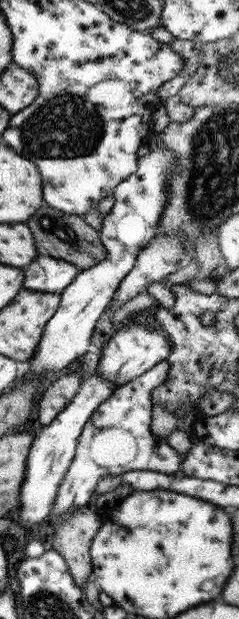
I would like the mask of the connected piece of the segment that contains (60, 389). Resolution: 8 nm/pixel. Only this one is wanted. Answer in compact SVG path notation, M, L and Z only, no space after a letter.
M76 370L76 374L61 373L57 375L38 401L38 420L40 424L47 425L54 422L78 390L80 390L78 370Z

